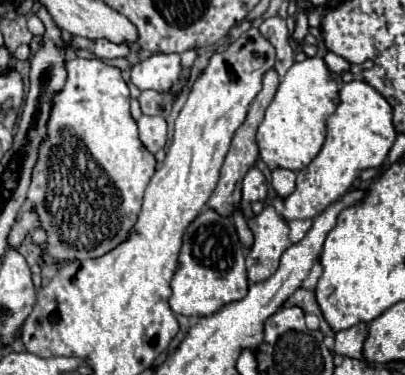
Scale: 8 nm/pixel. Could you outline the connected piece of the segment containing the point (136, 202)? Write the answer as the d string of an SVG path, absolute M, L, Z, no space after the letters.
M94 57L66 61L66 71L68 79L62 93L54 97L48 139L40 145L38 163L28 189L28 201L40 215L40 227L48 233L44 247L44 261L48 263L100 257L122 243L136 223L144 189L156 171L156 159L140 143L136 121L130 117L130 93L120 69Z

